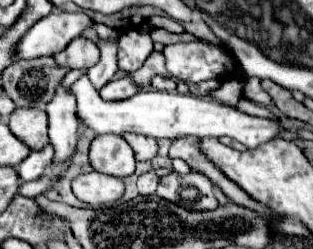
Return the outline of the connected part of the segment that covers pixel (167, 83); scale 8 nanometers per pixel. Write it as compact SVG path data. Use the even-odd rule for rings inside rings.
M155 75L151 79L151 85L157 89L157 91L175 91L177 89L177 83L169 77L161 77L161 75Z

